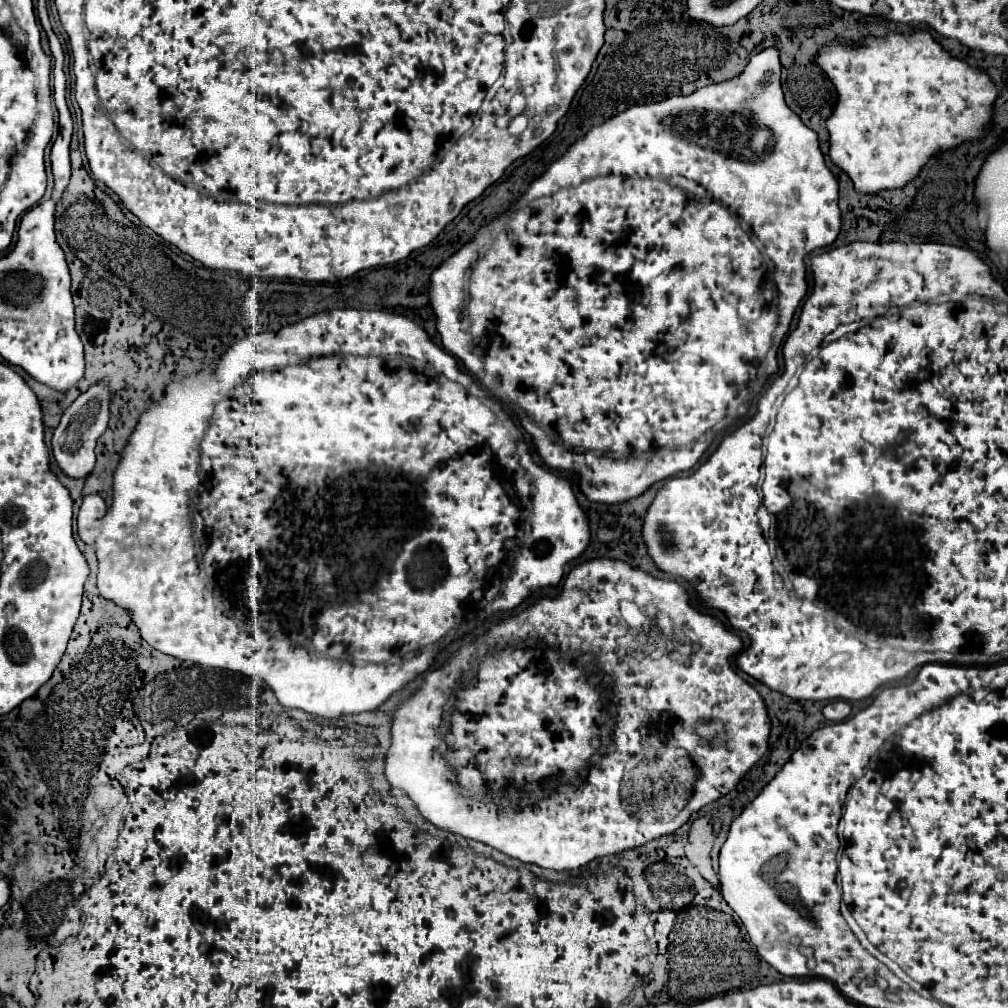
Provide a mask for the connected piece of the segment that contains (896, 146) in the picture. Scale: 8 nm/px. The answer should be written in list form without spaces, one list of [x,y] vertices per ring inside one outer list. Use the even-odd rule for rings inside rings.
[[[915,31],[911,35],[889,35],[885,39],[867,39],[867,43],[863,43],[861,47],[851,47],[851,45],[839,45],[839,43],[831,43],[827,47],[823,47],[819,51],[819,55],[815,57],[817,65],[829,75],[829,79],[833,79],[835,87],[837,87],[837,93],[839,93],[839,101],[837,101],[837,107],[831,115],[831,119],[827,119],[827,129],[831,133],[831,149],[829,149],[829,155],[831,155],[831,161],[841,167],[849,177],[851,181],[855,183],[855,189],[859,193],[865,193],[865,195],[871,195],[871,193],[877,193],[881,189],[895,189],[895,187],[903,187],[905,183],[909,183],[913,177],[917,177],[919,169],[929,161],[931,155],[935,155],[939,149],[949,149],[949,147],[955,147],[967,139],[975,139],[975,137],[981,137],[983,135],[983,127],[987,125],[989,121],[989,109],[997,97],[997,89],[995,85],[991,83],[991,79],[977,71],[977,69],[971,69],[967,63],[963,61],[957,61],[953,59],[947,51],[941,49],[941,45],[937,41],[933,41],[933,37],[927,33],[927,31]]]

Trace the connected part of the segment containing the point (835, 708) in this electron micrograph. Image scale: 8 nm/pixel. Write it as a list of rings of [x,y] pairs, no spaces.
[[[831,701],[823,707],[823,715],[829,721],[843,721],[851,713],[851,705],[847,701]]]

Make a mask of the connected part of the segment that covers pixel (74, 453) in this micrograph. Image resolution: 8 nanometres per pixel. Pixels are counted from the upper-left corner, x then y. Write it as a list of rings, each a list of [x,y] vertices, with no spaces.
[[[95,383],[87,393],[83,393],[63,415],[59,427],[53,433],[53,455],[59,469],[69,479],[85,479],[95,467],[95,441],[107,429],[109,421],[109,391],[103,383]]]

